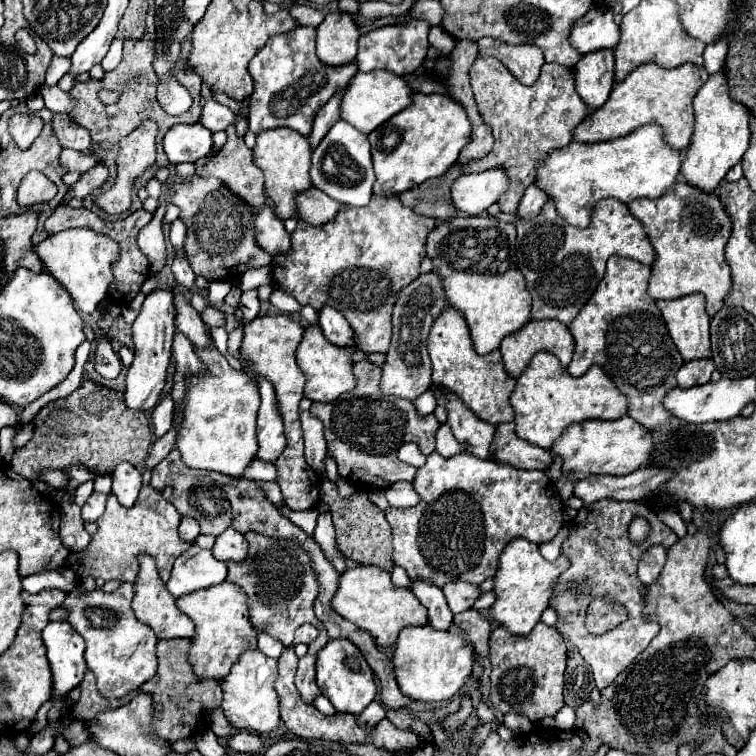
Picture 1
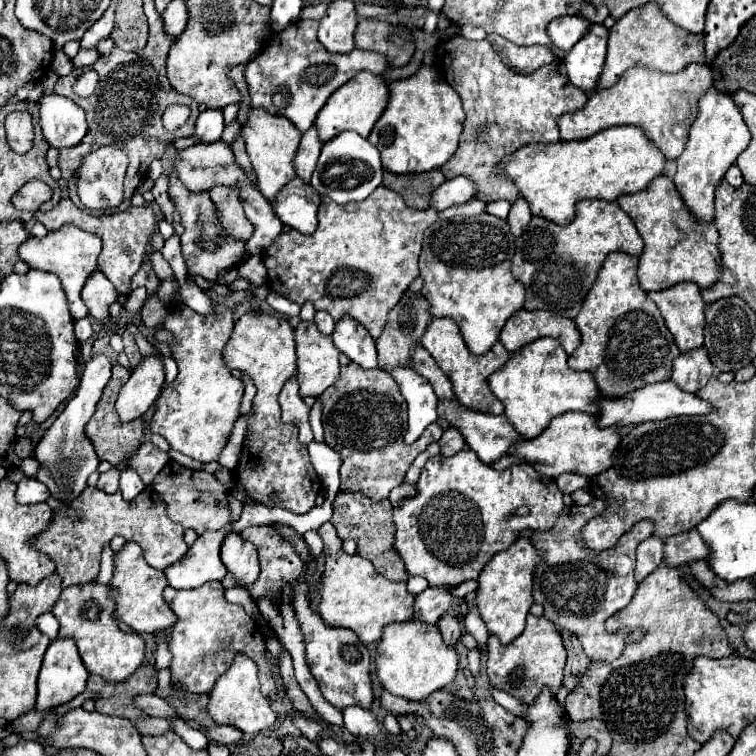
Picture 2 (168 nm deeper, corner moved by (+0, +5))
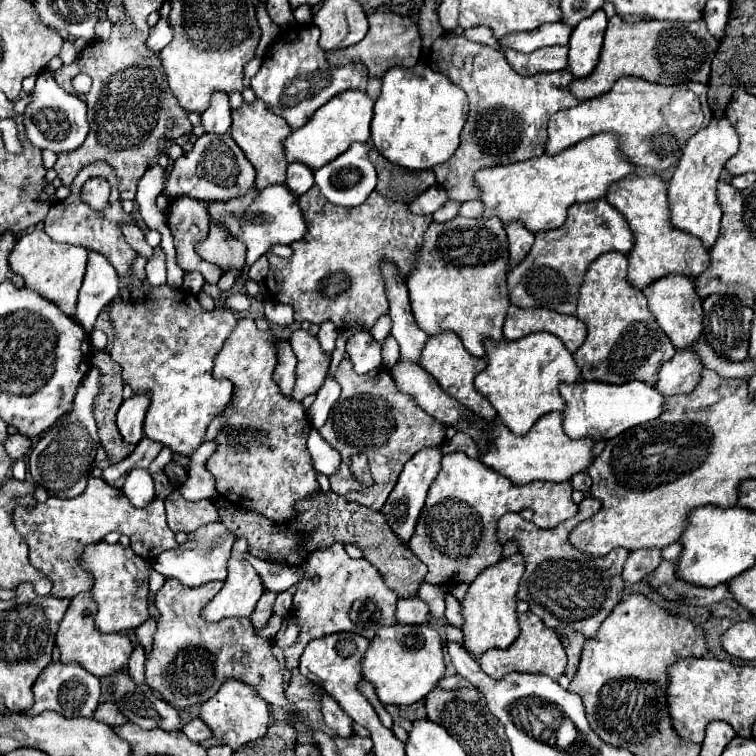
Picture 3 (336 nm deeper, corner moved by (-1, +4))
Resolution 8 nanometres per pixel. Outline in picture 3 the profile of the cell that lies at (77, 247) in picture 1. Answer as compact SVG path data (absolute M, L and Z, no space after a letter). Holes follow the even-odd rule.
M32 230L16 242L8 262L10 262L10 268L24 278L28 288L56 302L56 306L60 306L64 314L68 316L76 314L76 298L78 298L78 290L82 286L82 278L86 272L88 248L78 244L56 244L52 238L48 238L44 230Z

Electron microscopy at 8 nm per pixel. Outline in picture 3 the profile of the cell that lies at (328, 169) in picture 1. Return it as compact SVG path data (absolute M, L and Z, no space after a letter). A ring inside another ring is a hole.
M354 142L346 152L336 156L332 162L324 164L320 170L314 170L314 180L320 192L338 206L360 206L376 186L376 168L370 160L370 144L368 142Z

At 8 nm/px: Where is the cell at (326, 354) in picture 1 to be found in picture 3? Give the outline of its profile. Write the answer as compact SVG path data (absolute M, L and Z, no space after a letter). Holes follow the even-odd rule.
M296 330L290 338L292 350L298 358L296 366L296 388L294 388L294 400L304 400L308 394L316 394L324 380L330 366L330 356L322 350L316 336L312 336L308 330Z

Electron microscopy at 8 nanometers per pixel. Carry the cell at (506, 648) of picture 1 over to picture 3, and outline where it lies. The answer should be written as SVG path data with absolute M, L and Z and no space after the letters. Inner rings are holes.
M532 612L520 614L518 622L520 622L520 636L506 650L500 650L500 648L486 650L480 658L480 668L490 678L496 678L496 680L502 680L510 672L542 674L542 676L550 676L552 680L558 680L566 668L566 652L558 634L552 628L544 626L544 622Z

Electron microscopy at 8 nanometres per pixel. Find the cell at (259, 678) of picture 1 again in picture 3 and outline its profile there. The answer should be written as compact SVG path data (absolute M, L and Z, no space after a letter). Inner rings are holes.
M228 678L220 690L202 704L200 718L210 726L214 732L214 738L222 740L232 750L238 750L242 744L258 740L266 734L266 728L270 724L270 706L256 694L256 690L236 678Z

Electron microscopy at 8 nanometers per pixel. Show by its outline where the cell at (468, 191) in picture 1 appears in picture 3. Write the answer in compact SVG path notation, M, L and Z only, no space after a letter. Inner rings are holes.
M432 186L428 188L424 194L420 194L420 198L416 202L410 204L410 210L414 214L434 214L436 210L440 210L448 200L446 190L442 190L440 186Z

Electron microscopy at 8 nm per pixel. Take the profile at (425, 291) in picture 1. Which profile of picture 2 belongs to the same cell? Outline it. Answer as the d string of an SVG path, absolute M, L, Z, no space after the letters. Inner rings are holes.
M419 295L411 299L401 299L389 313L383 335L377 339L379 369L391 371L397 365L407 367L409 353L419 345L427 323L429 323L429 303Z

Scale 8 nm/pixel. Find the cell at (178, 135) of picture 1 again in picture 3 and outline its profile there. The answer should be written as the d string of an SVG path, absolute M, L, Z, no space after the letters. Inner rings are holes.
M214 94L210 108L202 112L202 126L208 134L224 134L230 128L230 104L226 94Z

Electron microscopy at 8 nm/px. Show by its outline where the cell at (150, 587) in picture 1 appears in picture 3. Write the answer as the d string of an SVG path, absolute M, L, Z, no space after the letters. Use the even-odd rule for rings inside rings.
M98 542L84 550L84 568L94 574L92 594L98 602L96 628L100 632L126 632L138 628L150 618L148 612L148 576L152 564L136 556L130 548L122 544Z

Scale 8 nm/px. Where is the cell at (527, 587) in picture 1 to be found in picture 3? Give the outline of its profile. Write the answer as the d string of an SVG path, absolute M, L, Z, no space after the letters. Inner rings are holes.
M514 554L510 558L502 558L496 566L488 566L482 574L470 584L466 598L462 600L462 614L464 614L464 648L472 654L484 654L488 648L508 648L520 628L516 616L518 604L518 582L524 574L524 558L522 554Z

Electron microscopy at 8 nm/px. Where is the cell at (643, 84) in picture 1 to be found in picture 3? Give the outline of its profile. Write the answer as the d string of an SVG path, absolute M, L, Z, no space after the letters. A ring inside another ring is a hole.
M624 76L610 92L584 100L570 110L556 112L548 122L546 154L562 152L566 146L578 144L582 138L590 138L600 132L612 132L620 136L624 156L636 166L650 166L654 170L670 168L680 160L688 138L704 124L704 116L712 116L706 98L708 84L702 82L660 86L644 78ZM694 108L698 108L698 112L694 112Z

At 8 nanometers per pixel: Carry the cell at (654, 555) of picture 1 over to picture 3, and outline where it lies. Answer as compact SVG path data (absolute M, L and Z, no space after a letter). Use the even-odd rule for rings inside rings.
M642 548L642 550L630 552L628 562L624 564L624 580L626 580L626 584L640 582L644 576L654 572L660 562L662 562L662 556L660 556L658 548Z

